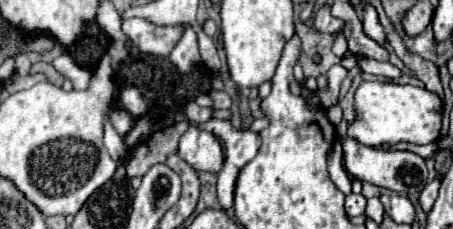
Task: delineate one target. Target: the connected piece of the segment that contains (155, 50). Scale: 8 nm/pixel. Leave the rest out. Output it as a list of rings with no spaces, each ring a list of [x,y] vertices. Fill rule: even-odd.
[[[145,18],[123,22],[123,32],[137,44],[141,52],[167,58],[183,34],[183,26],[159,26]]]

